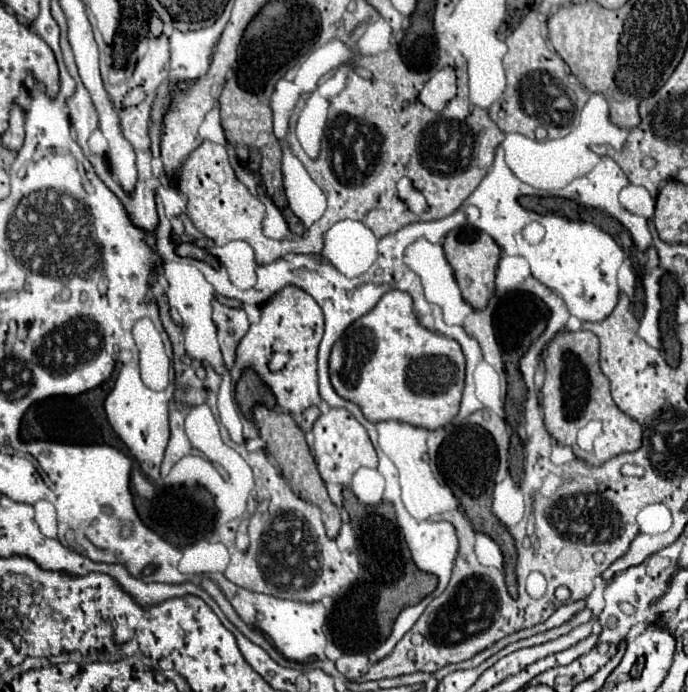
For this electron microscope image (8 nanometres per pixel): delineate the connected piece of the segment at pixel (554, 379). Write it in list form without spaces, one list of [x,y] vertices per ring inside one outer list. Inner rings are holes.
[[[590,330],[558,332],[546,348],[544,368],[546,374],[544,374],[540,406],[544,412],[546,430],[550,432],[552,438],[556,438],[558,444],[570,446],[580,460],[592,466],[600,466],[622,452],[634,452],[640,448],[642,428],[634,418],[624,414],[614,404],[610,396],[608,378],[602,374],[598,364],[598,338]],[[588,420],[604,422],[604,434],[596,440],[594,452],[584,452],[576,446],[578,428],[582,428]]]

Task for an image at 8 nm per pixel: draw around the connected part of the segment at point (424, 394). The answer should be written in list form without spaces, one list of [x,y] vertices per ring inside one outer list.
[[[386,292],[368,314],[348,326],[334,344],[330,360],[334,390],[358,404],[370,422],[398,420],[436,430],[458,414],[464,388],[464,354],[456,340],[420,326],[408,292]]]

